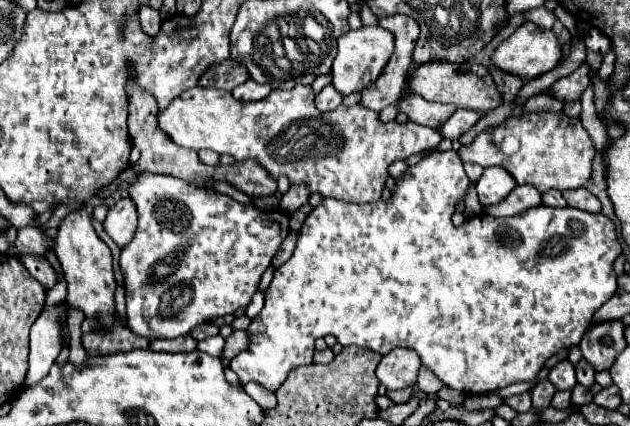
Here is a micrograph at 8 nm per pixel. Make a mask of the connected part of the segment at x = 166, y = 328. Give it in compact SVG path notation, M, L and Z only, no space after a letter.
M144 172L128 186L128 194L138 210L138 230L130 244L122 248L120 270L124 272L128 328L138 336L186 336L202 322L246 308L252 294L258 290L260 276L288 236L290 216L286 212L264 212L256 206L240 204L226 194L190 186L174 176Z

